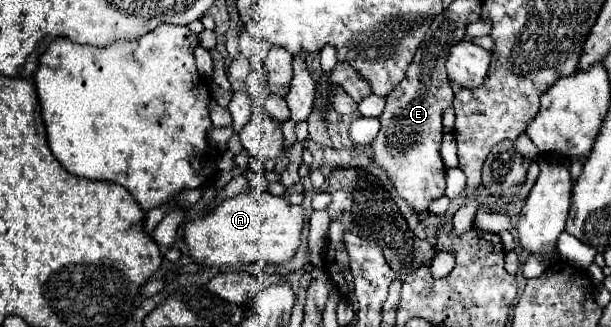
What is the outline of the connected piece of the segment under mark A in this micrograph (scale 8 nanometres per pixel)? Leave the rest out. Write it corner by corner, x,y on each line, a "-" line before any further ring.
249,189
237,197
221,201
211,215
189,221
185,225
185,241
193,261
207,267
251,263
283,265
295,255
301,243
303,223
305,213
301,205
291,205
269,191
255,193

